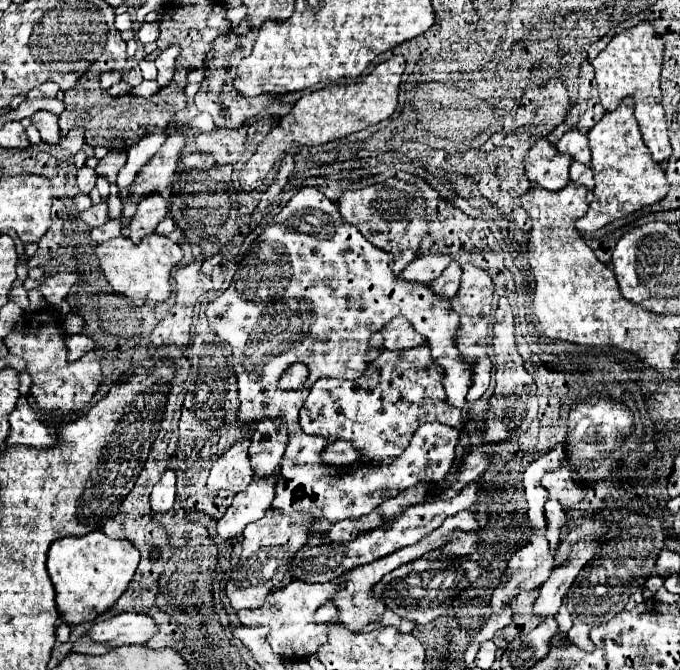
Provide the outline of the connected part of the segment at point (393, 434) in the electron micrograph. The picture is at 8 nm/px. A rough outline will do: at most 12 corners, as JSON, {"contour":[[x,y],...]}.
{"contour":[[405,317],[359,379],[319,379],[303,433],[399,457],[421,423],[457,429]]}

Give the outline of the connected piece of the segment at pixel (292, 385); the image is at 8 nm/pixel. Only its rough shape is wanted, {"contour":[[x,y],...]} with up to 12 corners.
{"contour":[[305,363],[293,365],[281,375],[281,389],[297,391],[305,383]]}

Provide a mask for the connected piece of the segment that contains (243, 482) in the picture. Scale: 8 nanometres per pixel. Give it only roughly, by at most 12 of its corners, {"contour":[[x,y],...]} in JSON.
{"contour":[[243,439],[213,461],[209,489],[241,493],[253,479]]}

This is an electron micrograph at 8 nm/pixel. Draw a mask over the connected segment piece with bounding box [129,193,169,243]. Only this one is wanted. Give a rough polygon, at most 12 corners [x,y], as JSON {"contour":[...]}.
{"contour":[[159,193],[139,201],[129,237],[139,243],[165,217],[169,201]]}

